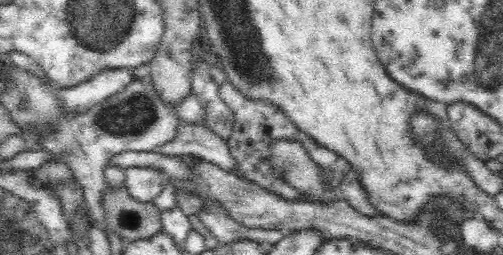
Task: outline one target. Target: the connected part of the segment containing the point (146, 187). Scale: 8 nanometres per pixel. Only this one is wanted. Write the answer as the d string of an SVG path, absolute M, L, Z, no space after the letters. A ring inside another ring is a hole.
M127 167L124 170L124 174L125 187L137 201L155 203L158 195L168 187L168 178L154 167Z

